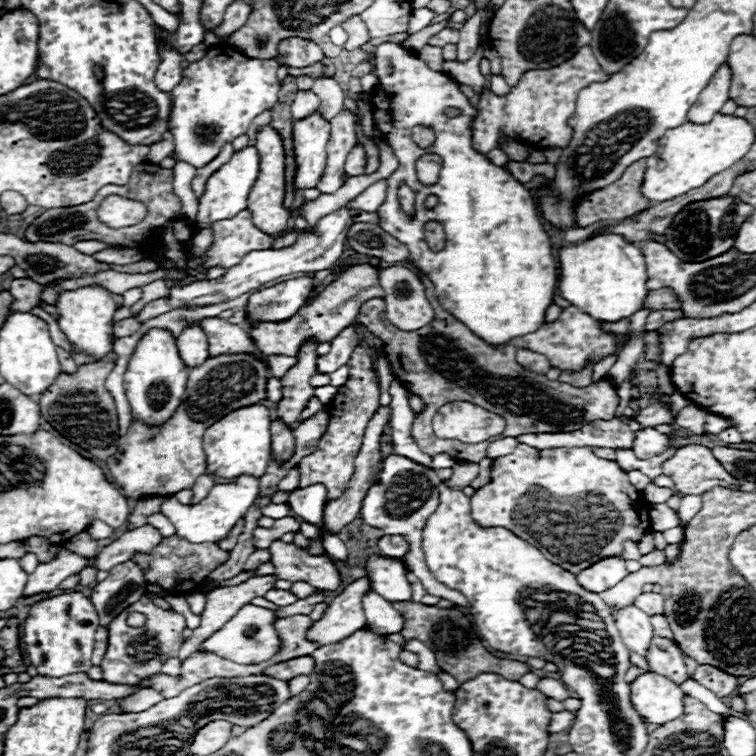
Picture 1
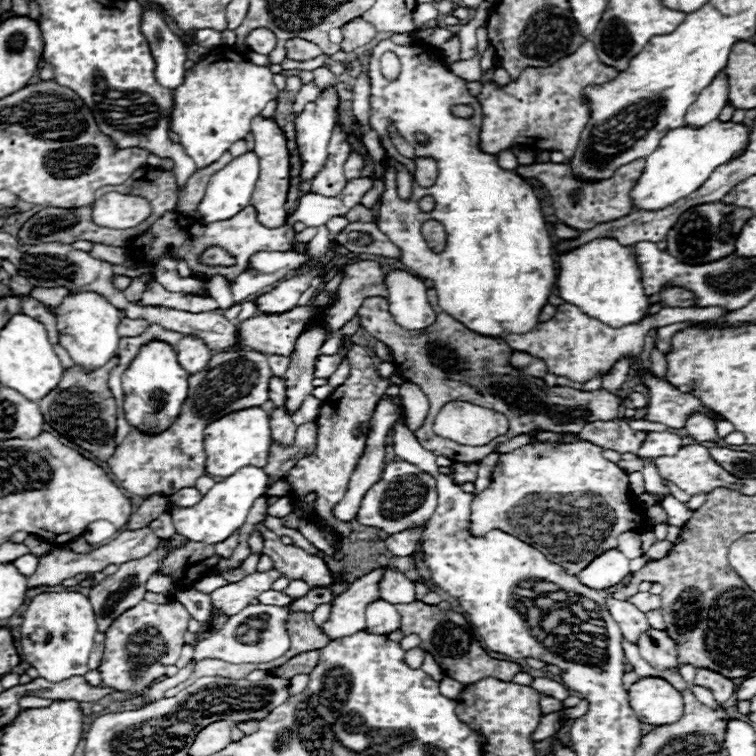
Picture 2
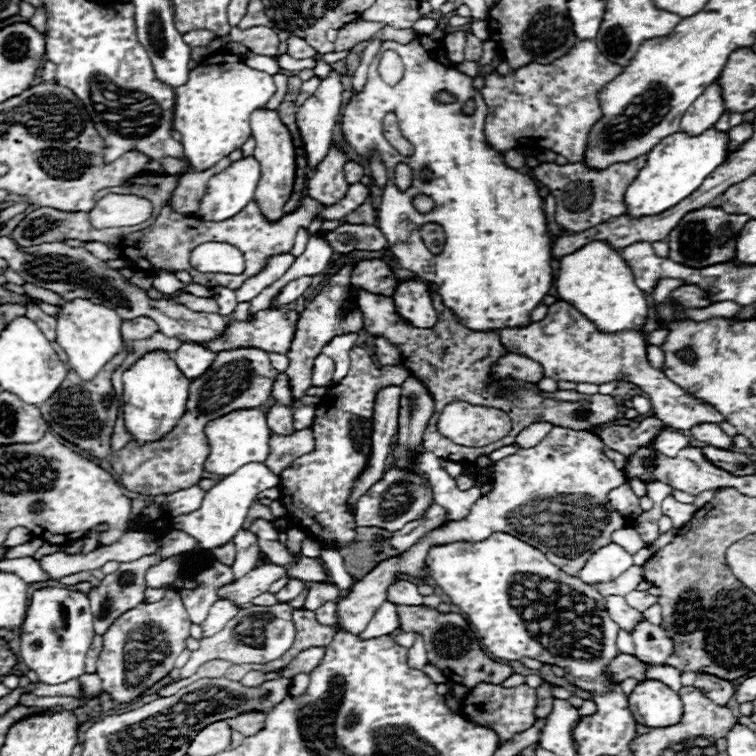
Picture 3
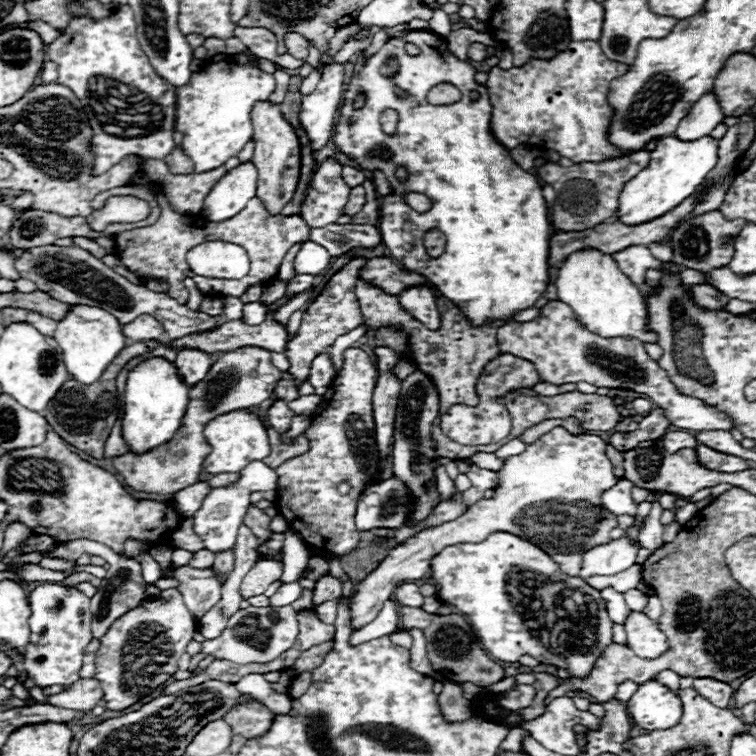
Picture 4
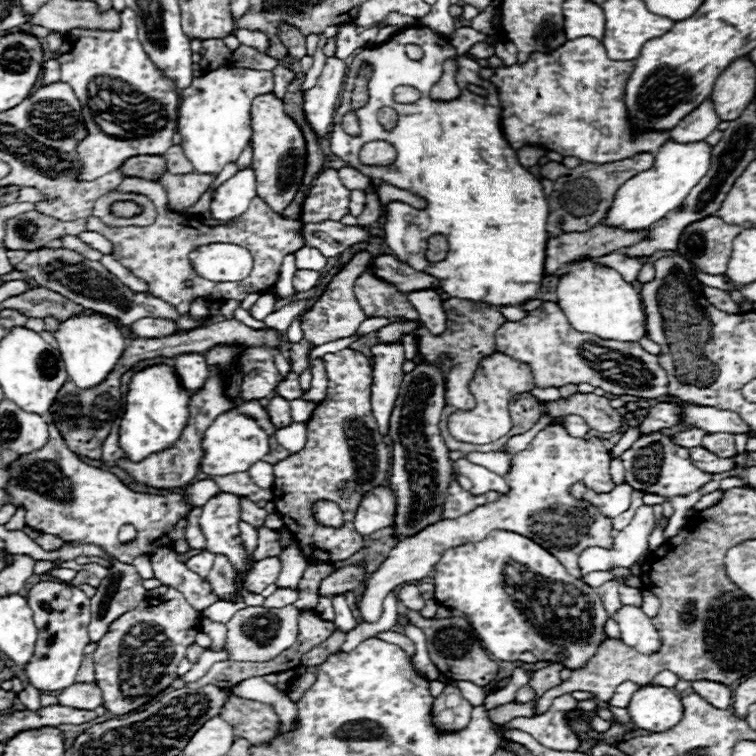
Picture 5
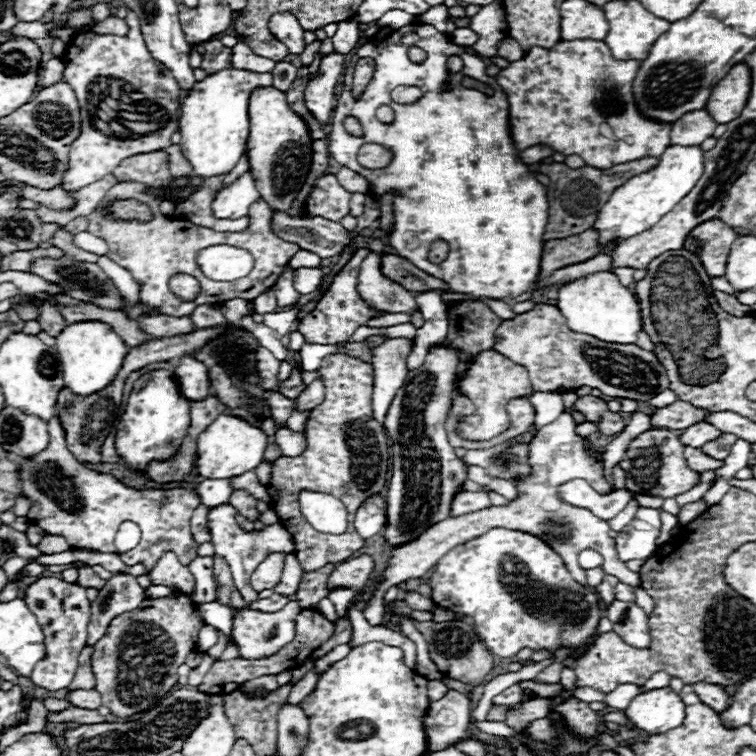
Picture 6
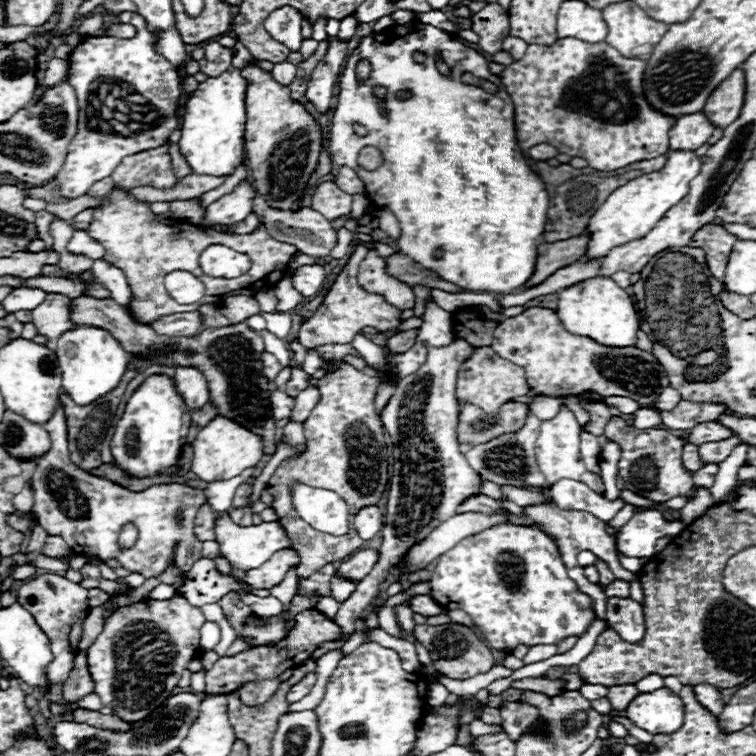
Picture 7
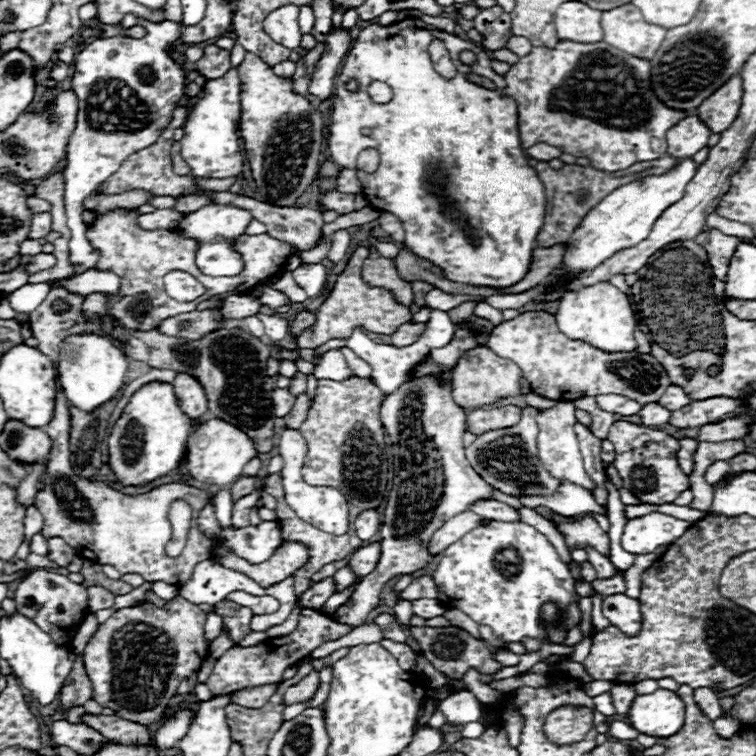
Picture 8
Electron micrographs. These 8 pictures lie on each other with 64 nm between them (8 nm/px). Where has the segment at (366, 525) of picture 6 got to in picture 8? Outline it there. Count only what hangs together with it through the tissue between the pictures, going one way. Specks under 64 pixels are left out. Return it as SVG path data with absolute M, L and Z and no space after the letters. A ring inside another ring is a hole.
M366 510L356 518L356 534L362 542L368 542L380 528L380 514L376 510Z

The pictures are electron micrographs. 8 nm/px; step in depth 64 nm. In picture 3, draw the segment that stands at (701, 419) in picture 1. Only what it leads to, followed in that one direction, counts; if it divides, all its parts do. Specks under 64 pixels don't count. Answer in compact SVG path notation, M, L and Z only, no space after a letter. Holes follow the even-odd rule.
M696 426L696 430L692 430L692 436L714 448L722 448L722 450L734 448L732 438L720 426Z

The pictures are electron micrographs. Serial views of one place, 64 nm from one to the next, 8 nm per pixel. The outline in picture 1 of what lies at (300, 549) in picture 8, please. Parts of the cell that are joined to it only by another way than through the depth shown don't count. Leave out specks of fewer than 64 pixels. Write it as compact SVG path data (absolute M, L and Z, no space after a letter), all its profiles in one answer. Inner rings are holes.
M274 574L252 576L238 586L224 586L208 592L206 594L208 602L202 614L202 622L194 630L192 638L184 640L178 658L184 660L190 654L194 654L200 648L200 642L204 642L204 638L210 638L216 630L220 630L220 626L224 626L224 622L228 622L228 618L232 618L242 606L250 604L252 598L264 596L268 590L272 590L276 580L278 578Z

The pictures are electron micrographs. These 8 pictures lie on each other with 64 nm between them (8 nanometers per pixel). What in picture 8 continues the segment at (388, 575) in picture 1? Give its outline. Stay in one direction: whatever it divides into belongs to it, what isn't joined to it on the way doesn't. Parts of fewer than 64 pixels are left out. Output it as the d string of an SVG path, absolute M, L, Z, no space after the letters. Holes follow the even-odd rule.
M420 598L420 600L414 600L412 602L412 610L416 616L428 620L428 618L434 618L434 616L442 616L446 612L446 608L438 602L438 600L428 600L428 598Z

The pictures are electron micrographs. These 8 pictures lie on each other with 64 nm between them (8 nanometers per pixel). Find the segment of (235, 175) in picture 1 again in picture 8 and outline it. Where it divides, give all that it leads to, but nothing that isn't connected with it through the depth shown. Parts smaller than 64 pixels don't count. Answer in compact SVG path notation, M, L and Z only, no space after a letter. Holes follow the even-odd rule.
M208 204L196 212L186 214L174 230L178 230L182 236L192 238L198 242L196 250L196 266L206 276L234 276L242 270L244 264L241 255L234 250L232 240L246 234L248 224L252 222L252 216L248 210L232 208L232 206L220 206L220 204Z

